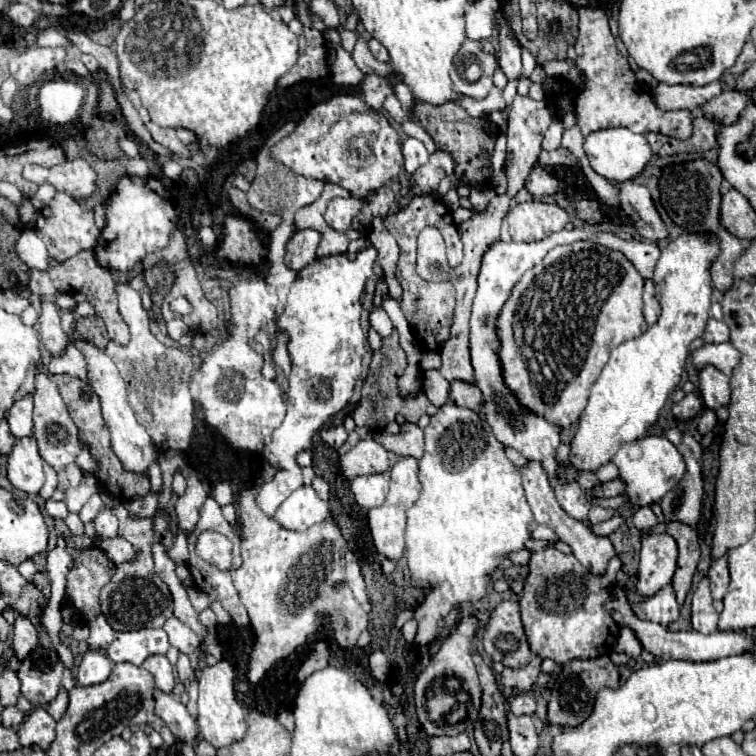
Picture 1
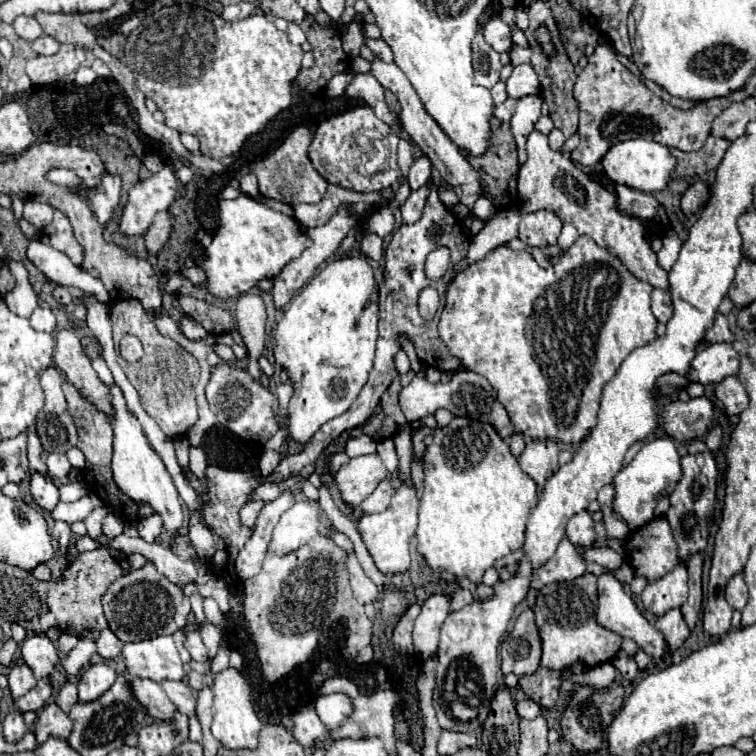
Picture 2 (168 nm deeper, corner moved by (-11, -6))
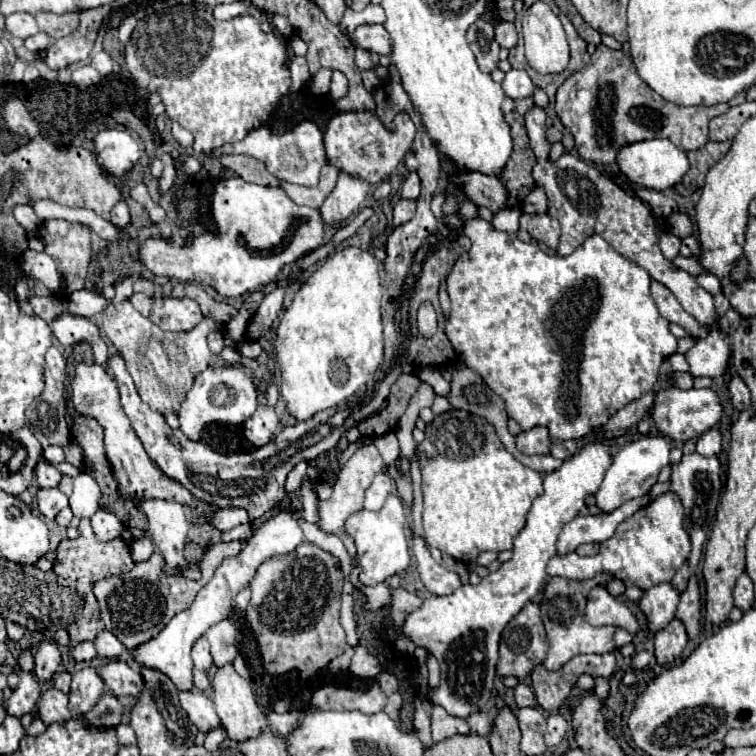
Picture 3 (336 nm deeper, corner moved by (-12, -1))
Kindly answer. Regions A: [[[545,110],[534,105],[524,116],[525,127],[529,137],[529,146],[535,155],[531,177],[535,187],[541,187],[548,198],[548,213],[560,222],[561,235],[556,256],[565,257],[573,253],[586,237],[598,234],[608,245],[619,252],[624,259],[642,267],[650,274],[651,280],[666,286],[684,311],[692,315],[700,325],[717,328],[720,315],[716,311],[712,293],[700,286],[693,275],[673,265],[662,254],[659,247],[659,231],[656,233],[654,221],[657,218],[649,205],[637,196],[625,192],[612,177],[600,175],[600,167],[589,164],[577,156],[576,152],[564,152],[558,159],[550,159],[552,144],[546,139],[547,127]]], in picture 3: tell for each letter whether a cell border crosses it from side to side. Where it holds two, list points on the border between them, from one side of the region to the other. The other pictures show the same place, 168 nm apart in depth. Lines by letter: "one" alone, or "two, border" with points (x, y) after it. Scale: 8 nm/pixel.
A: one

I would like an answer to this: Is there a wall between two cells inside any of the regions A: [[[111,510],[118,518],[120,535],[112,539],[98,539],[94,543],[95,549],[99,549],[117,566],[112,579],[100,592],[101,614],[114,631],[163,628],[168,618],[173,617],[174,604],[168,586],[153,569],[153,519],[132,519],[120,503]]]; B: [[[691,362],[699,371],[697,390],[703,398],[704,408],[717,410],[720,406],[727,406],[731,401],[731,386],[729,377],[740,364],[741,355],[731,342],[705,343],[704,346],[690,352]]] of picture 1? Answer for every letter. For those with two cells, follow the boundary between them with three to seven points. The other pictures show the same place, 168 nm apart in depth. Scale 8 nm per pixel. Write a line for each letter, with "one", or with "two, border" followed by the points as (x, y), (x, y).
A: two, border (120, 534), (134, 546), (136, 552), (131, 560), (124, 561), (117, 566)
B: two, border (698, 370), (710, 364), (729, 376)

